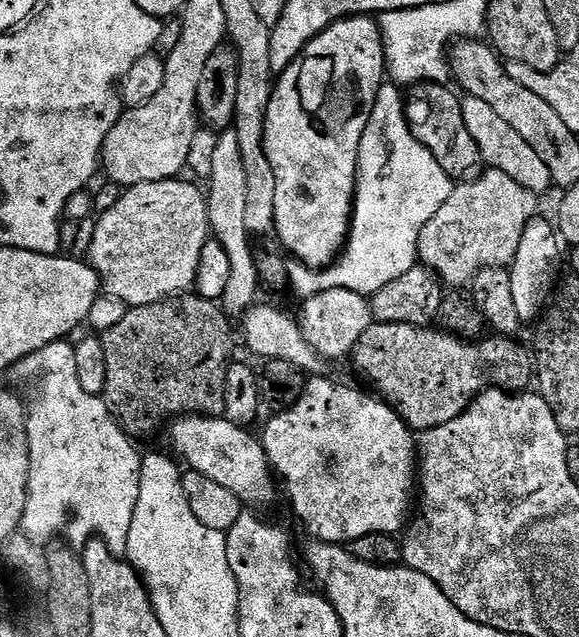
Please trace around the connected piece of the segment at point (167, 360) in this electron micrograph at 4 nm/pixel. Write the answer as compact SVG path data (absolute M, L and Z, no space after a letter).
M185 293L150 305L127 308L122 321L103 332L105 387L102 398L108 412L129 436L148 435L163 419L171 421L186 415L216 417L223 412L226 369L233 358L232 331L227 318L219 302L206 300L197 293Z

